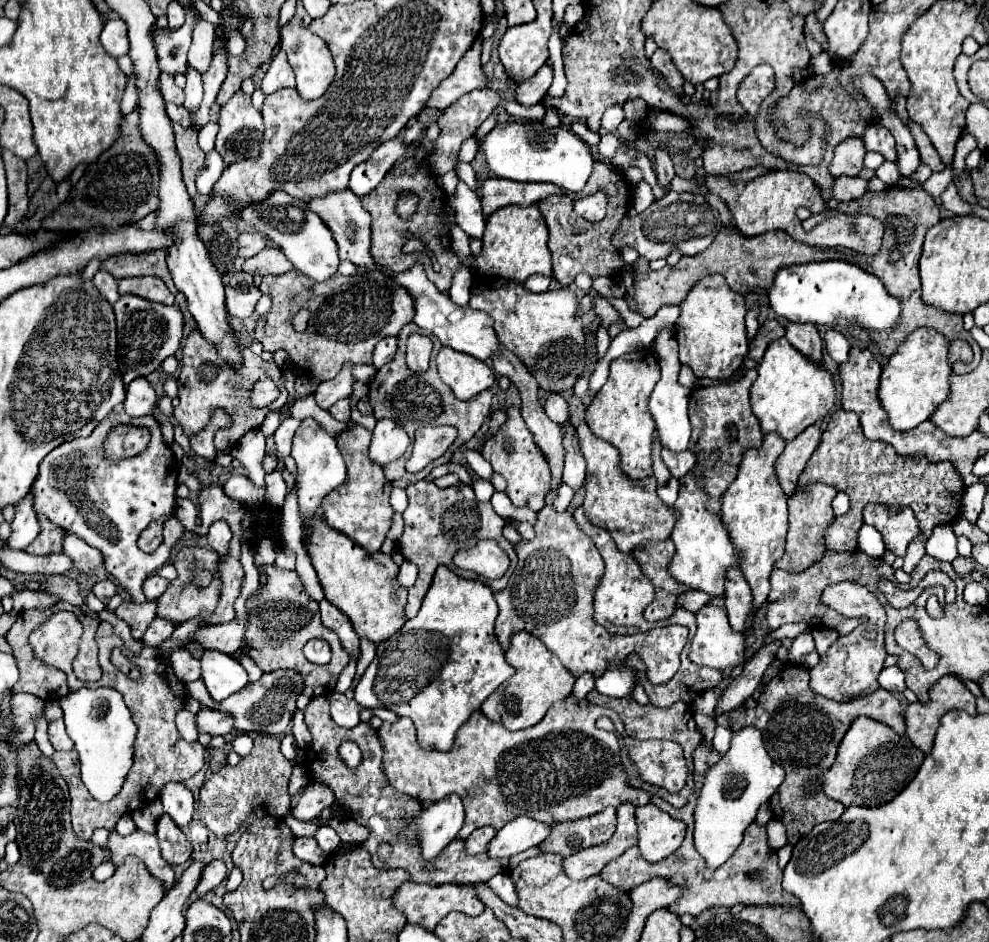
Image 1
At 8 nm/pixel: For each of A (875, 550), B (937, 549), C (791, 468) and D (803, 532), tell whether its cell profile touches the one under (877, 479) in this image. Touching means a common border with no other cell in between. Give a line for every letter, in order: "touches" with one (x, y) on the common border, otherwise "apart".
A: touches (857, 535)
B: touches (931, 534)
C: touches (809, 457)
D: touches (820, 482)

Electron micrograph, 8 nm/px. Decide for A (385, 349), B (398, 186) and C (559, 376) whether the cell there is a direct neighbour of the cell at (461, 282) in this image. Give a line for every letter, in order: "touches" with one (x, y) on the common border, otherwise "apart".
A: apart
B: touches (452, 278)
C: touches (469, 296)

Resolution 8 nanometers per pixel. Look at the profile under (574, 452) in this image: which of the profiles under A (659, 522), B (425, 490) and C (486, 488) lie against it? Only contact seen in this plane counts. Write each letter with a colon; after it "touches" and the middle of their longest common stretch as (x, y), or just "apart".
A: touches (582, 453)
B: apart
C: apart

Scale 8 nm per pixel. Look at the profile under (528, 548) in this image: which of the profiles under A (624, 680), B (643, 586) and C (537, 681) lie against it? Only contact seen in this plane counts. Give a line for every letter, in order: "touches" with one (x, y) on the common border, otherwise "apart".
A: touches (607, 668)
B: touches (597, 588)
C: touches (545, 647)

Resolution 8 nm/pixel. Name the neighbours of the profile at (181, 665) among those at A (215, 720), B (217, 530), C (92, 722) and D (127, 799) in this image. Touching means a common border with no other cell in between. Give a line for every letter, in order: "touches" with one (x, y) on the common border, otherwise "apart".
A: apart
B: apart
C: apart
D: touches (175, 674)

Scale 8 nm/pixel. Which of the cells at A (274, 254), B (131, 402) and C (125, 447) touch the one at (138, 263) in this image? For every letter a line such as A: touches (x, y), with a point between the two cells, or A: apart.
A: apart
B: apart
C: apart

